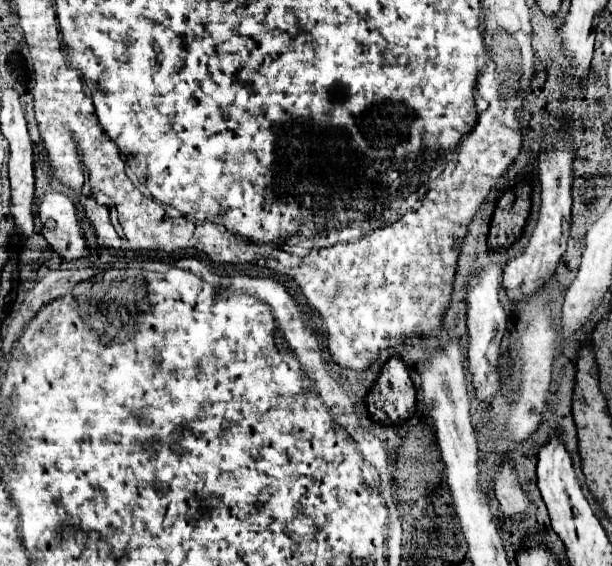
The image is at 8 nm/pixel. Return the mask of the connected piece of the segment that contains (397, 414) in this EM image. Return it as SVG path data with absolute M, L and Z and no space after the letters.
M394 355L382 365L382 371L366 395L366 405L376 421L396 425L414 413L416 389L402 357Z

